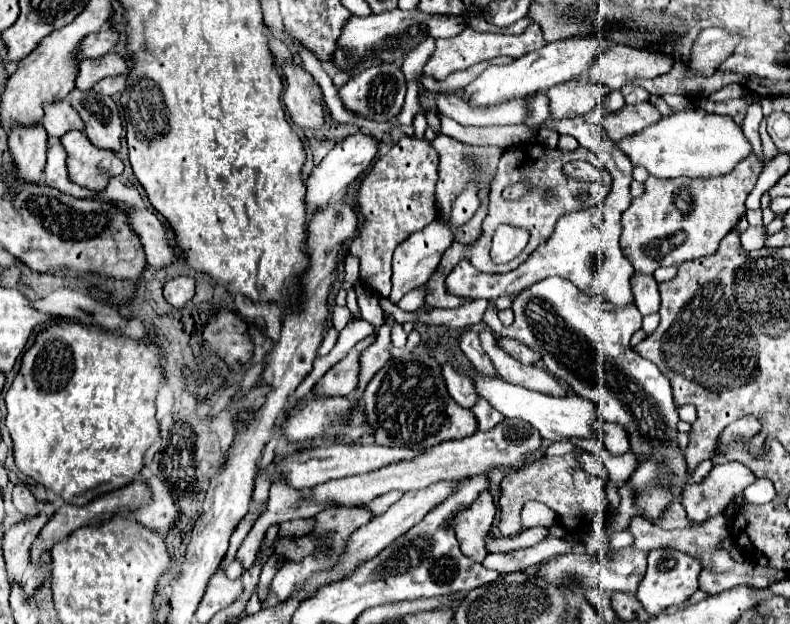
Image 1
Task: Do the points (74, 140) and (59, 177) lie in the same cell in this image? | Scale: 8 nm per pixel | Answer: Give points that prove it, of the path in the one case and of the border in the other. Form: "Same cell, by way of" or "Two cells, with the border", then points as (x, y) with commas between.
Two cells, with the border (60, 142), (63, 149), (66, 149), (67, 169), (71, 181), (86, 187), (91, 192), (104, 191)

